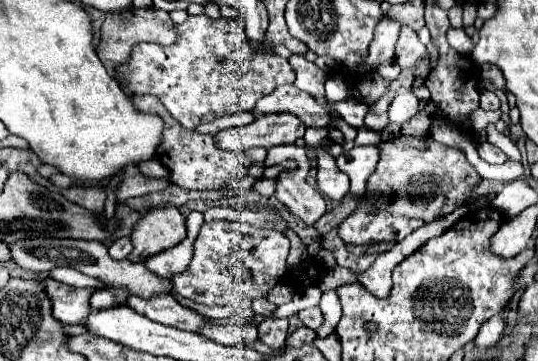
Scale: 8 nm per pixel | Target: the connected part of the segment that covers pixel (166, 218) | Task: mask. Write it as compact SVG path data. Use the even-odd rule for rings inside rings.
M170 203L152 207L134 225L130 239L134 249L128 259L140 263L150 255L182 243L186 239L186 217Z

